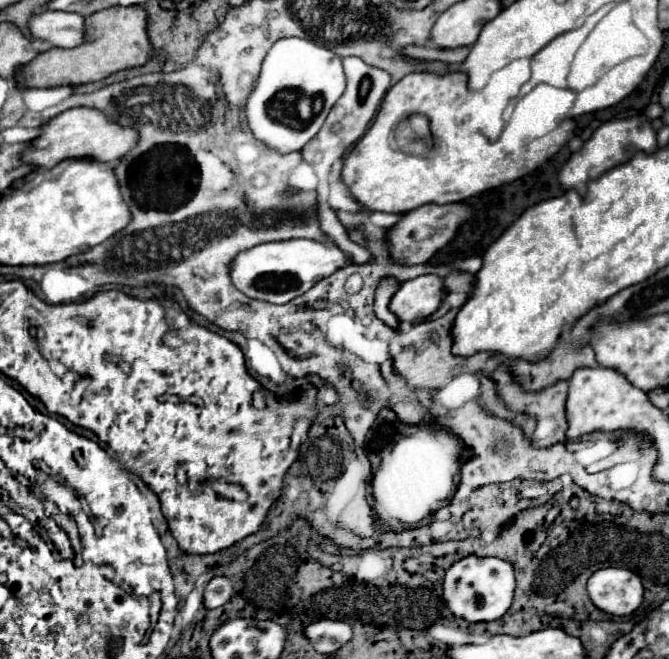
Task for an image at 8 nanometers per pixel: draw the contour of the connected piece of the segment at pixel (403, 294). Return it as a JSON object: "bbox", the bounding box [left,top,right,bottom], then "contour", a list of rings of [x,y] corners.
{"bbox":[391,275,443,323],"contour":[[[421,275],[409,279],[391,299],[391,311],[399,321],[415,323],[427,319],[435,313],[443,301],[443,277],[439,275]]]}

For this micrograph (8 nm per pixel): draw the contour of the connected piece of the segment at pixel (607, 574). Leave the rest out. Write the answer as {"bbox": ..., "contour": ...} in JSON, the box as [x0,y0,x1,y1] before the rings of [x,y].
{"bbox":[587,567,643,615],"contour":[[[605,567],[595,571],[587,581],[587,591],[595,607],[611,615],[629,615],[643,601],[641,579],[621,567]]]}

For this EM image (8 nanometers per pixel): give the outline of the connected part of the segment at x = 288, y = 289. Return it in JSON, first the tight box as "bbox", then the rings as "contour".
{"bbox":[231,239,353,305],"contour":[[[289,239],[289,241],[261,243],[253,249],[241,251],[231,263],[231,279],[233,285],[247,297],[279,305],[289,303],[291,299],[303,295],[321,279],[329,277],[331,273],[349,263],[353,263],[351,255],[347,255],[337,245],[327,245],[311,239]]]}

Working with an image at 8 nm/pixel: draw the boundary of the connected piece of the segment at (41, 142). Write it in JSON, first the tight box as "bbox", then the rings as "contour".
{"bbox":[23,107,137,167],"contour":[[[75,107],[43,125],[43,133],[31,141],[29,149],[23,153],[23,161],[35,167],[53,167],[65,159],[81,159],[89,157],[103,163],[117,163],[129,149],[137,145],[137,129],[129,125],[117,125],[109,121],[105,113],[91,107]]]}

